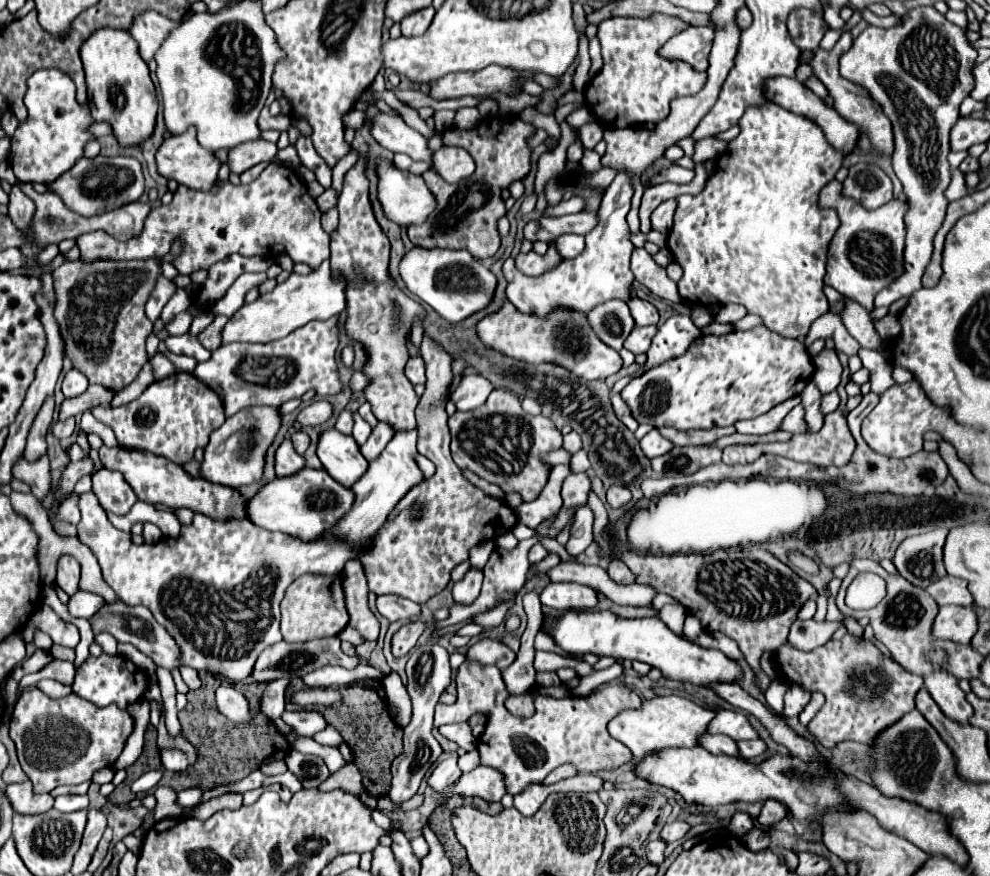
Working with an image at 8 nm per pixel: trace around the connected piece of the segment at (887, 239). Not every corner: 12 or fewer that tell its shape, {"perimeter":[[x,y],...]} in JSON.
{"perimeter":[[830,181],[842,223],[824,283],[872,311],[904,271],[908,203],[868,211]]}

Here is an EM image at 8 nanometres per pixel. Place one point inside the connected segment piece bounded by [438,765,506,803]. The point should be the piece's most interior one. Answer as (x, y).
(486, 782)

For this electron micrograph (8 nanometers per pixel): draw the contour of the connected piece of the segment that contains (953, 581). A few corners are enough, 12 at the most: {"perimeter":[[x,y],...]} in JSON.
{"perimeter":[[946,575],[926,587],[938,605],[970,605],[966,581]]}

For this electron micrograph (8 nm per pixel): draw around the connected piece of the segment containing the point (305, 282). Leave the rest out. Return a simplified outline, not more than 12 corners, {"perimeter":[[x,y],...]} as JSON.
{"perimeter":[[330,261],[240,307],[226,343],[270,343],[346,307]]}

